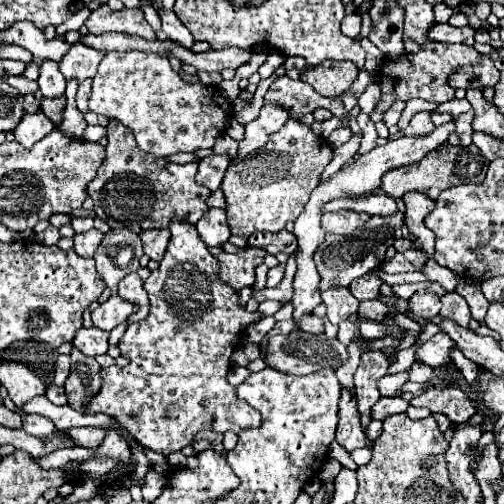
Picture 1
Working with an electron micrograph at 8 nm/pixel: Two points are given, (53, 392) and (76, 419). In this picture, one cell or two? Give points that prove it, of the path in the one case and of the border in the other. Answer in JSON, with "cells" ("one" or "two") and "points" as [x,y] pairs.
{"cells":"two","points":[[45,396],[49,401],[51,401],[51,403],[54,403],[59,407],[62,407],[62,405],[69,404]]}

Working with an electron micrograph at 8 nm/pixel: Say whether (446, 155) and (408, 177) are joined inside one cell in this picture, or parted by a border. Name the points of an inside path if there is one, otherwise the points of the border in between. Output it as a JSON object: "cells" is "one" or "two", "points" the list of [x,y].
{"cells":"one","points":[[425,166]]}

